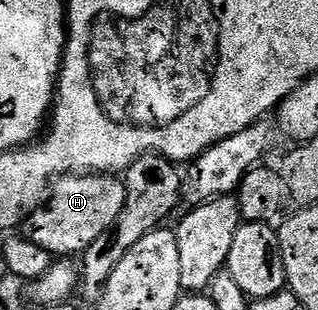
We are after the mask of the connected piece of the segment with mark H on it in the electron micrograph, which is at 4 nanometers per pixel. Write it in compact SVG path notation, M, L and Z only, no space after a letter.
M69 174L51 185L45 203L22 225L22 235L56 258L76 258L114 226L126 206L127 183L116 174Z

